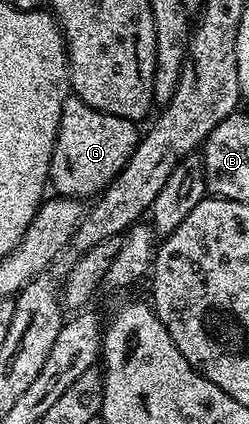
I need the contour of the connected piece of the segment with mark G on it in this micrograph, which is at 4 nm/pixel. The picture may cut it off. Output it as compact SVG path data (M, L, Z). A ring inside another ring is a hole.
M69 94L62 105L52 164L48 170L51 190L56 190L53 192L57 196L81 201L99 196L130 161L138 142L136 127L137 124L131 119L102 113L86 105L77 95Z

